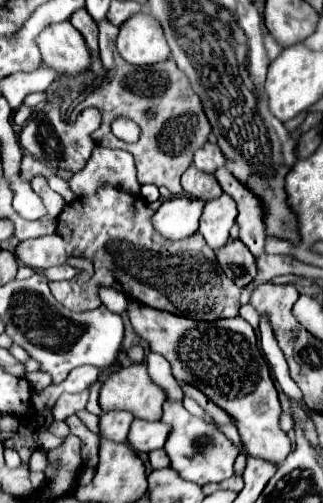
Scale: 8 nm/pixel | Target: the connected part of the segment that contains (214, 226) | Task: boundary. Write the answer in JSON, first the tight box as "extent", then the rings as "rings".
{"extent":[199,195,237,249],"rings":[[[221,195],[205,201],[199,233],[205,237],[211,249],[221,249],[229,241],[229,231],[235,225],[237,207],[229,195]]]}

